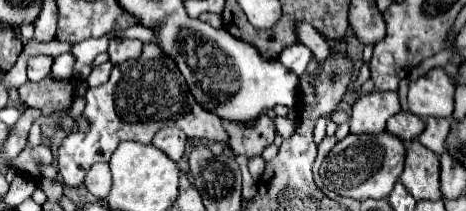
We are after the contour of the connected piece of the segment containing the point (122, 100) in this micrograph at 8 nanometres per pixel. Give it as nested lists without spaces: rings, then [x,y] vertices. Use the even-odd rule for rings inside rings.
[[[156,43],[144,45],[144,51],[138,59],[116,65],[108,83],[100,87],[90,87],[84,115],[92,121],[92,129],[72,129],[62,141],[62,147],[58,149],[58,171],[64,183],[70,187],[82,185],[84,175],[94,163],[108,163],[118,143],[138,141],[148,145],[152,143],[156,131],[166,125],[180,127],[188,137],[228,143],[228,133],[222,127],[220,119],[214,113],[204,111],[196,103],[176,63],[168,55],[164,57],[162,49]]]

